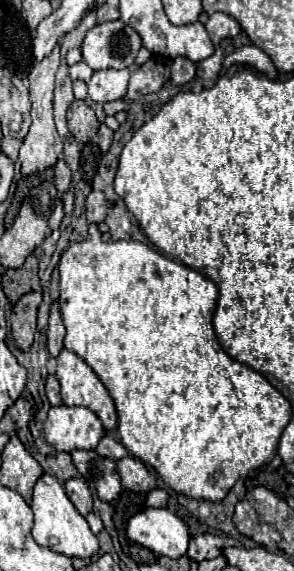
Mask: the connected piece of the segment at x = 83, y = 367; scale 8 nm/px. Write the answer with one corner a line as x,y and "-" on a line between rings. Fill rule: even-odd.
62,350
56,358
56,378
62,386
62,400
66,406
86,406
102,420
106,432
116,430
118,412
108,390
94,374
94,370
70,350

